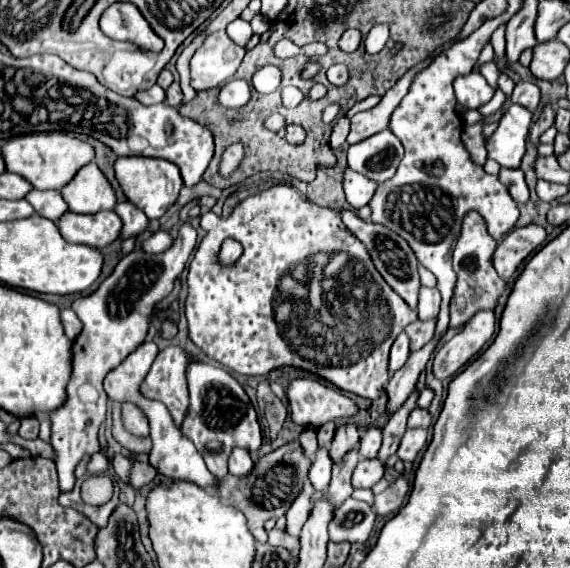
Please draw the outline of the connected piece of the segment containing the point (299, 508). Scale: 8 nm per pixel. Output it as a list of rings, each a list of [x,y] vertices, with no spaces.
[[[304,483],[304,491],[300,491],[300,495],[294,499],[294,503],[290,505],[288,513],[286,513],[286,521],[288,521],[288,533],[298,537],[302,531],[302,525],[306,523],[310,509],[312,509],[312,495],[316,493],[316,489],[312,487],[312,483]]]

